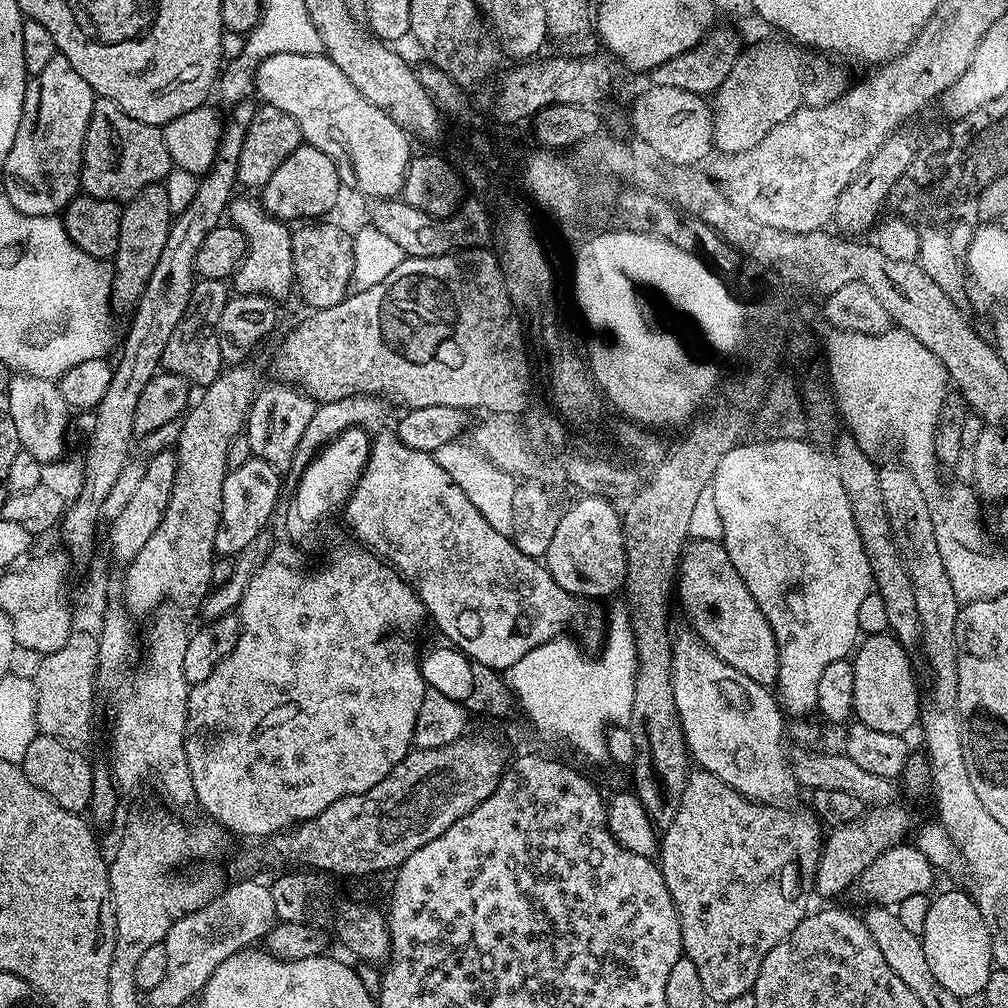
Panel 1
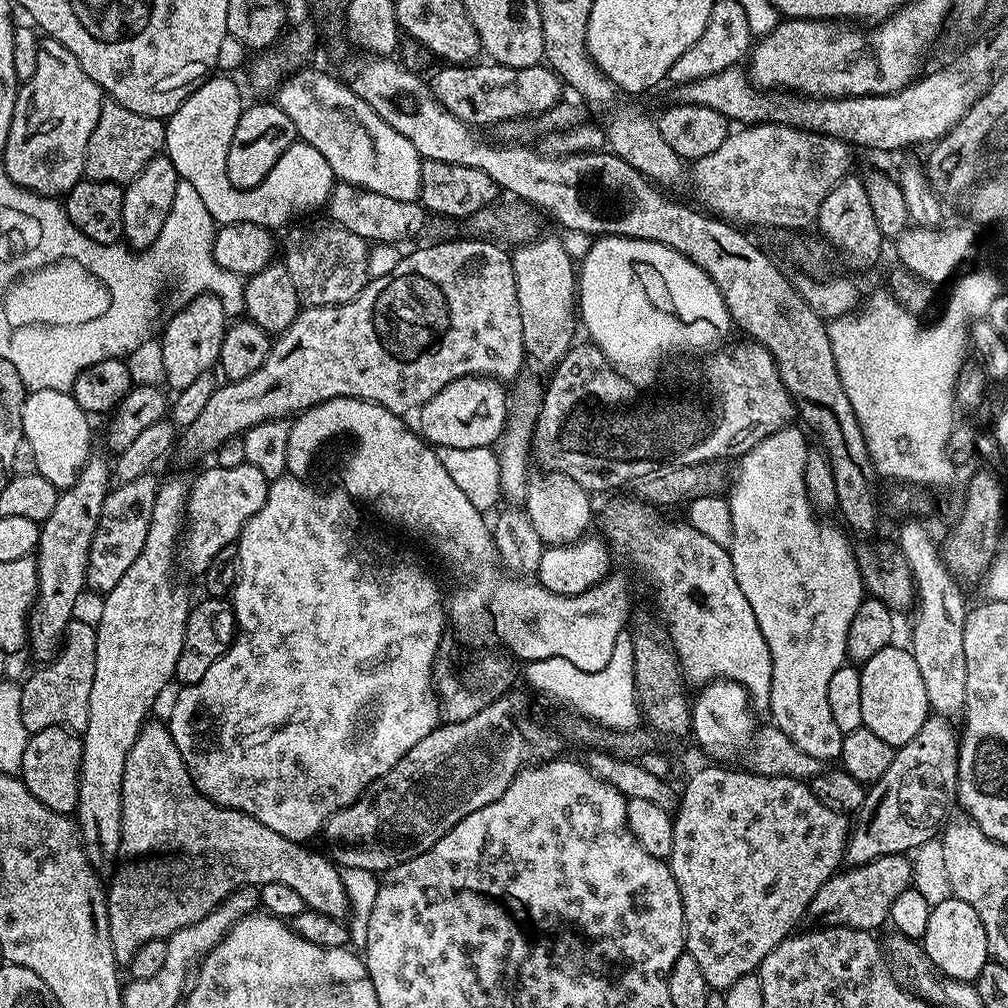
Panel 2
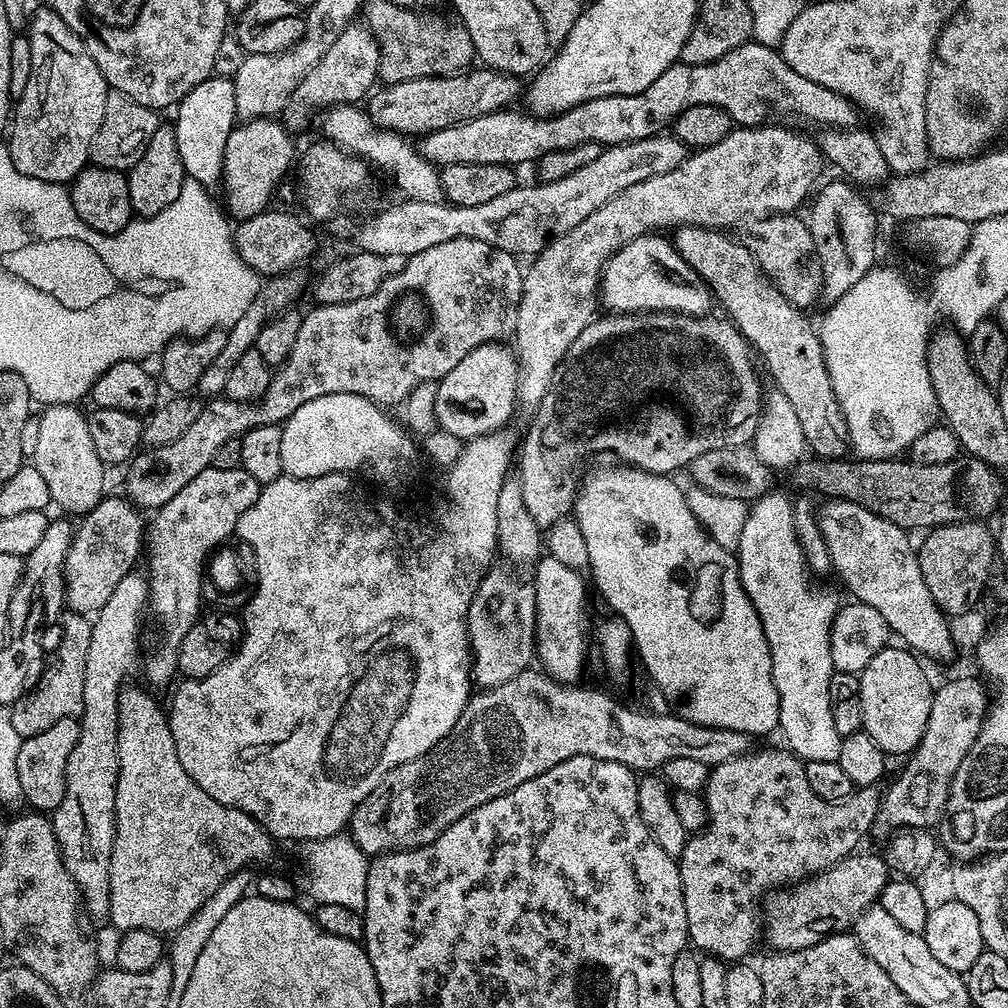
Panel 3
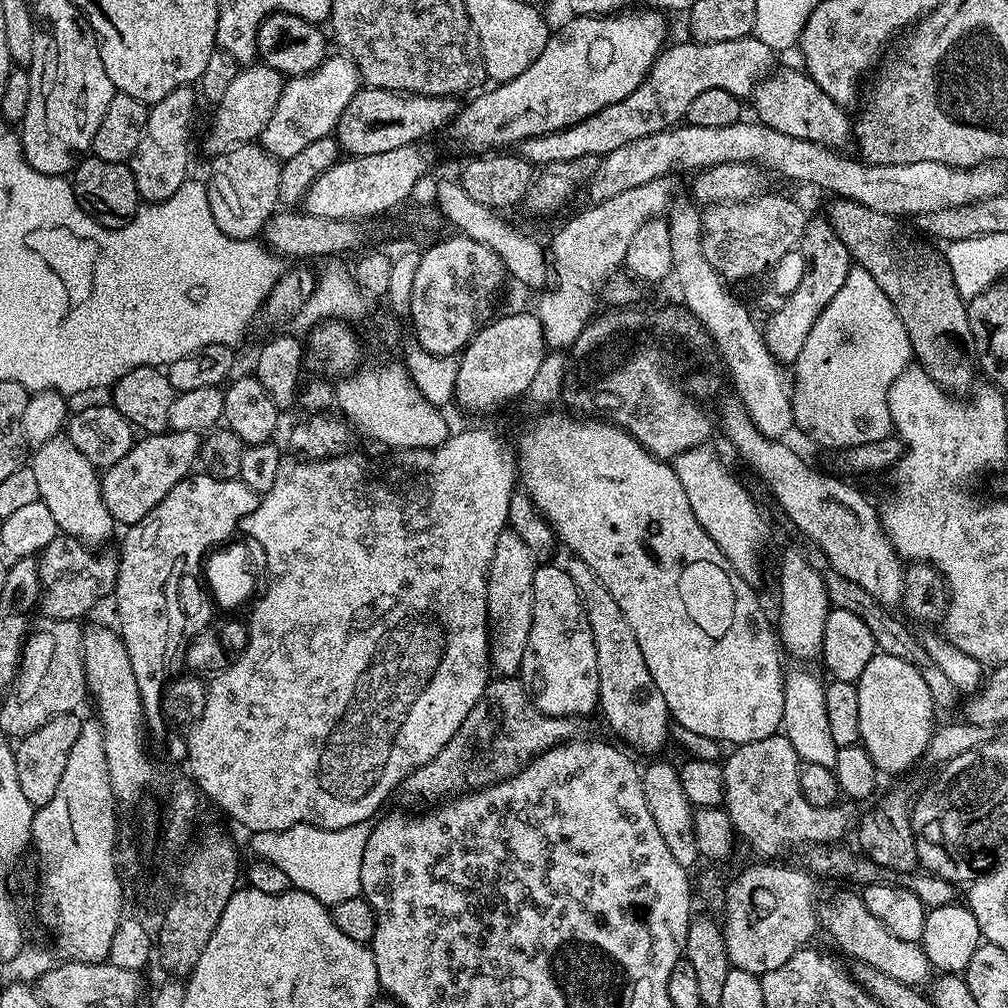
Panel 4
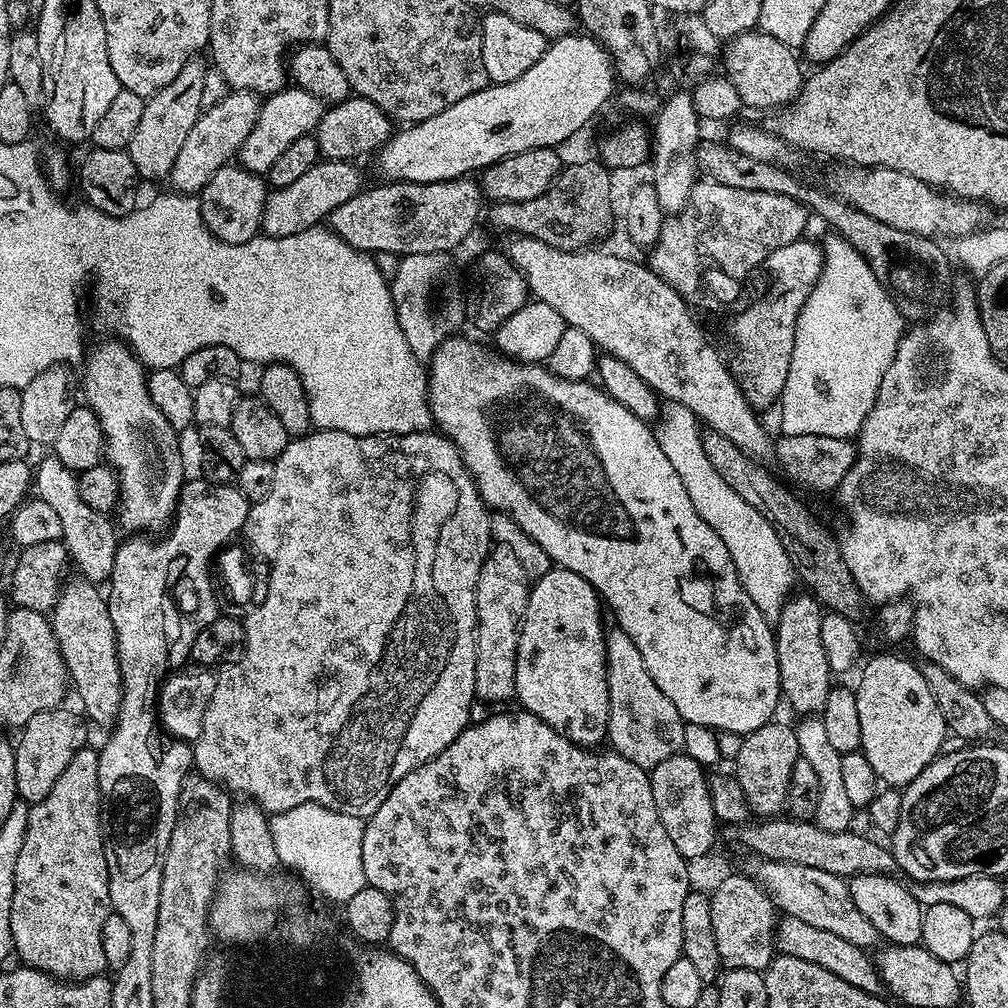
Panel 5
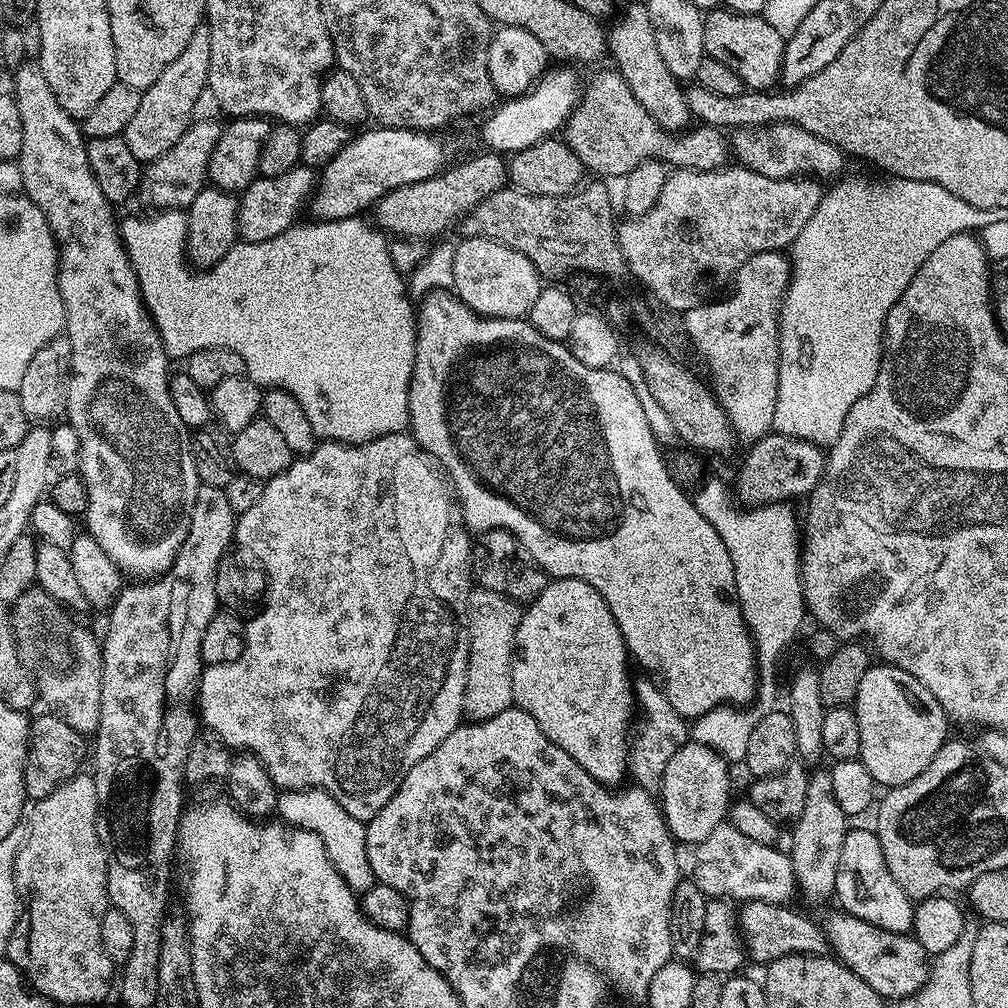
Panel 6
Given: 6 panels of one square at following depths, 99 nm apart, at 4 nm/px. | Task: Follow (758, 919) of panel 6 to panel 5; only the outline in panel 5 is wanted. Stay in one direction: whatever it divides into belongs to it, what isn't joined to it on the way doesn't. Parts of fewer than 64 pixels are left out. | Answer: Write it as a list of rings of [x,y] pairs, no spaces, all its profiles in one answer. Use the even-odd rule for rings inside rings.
[[[783,917],[777,925],[776,933],[777,951],[788,957],[800,958],[803,961],[813,962],[816,966],[822,966],[829,970],[844,982],[849,982],[855,988],[861,988],[871,996],[881,995],[885,991],[884,983],[881,982],[879,969],[876,968],[869,953],[846,938],[833,934],[828,930],[821,930],[816,926],[807,925],[792,917]]]

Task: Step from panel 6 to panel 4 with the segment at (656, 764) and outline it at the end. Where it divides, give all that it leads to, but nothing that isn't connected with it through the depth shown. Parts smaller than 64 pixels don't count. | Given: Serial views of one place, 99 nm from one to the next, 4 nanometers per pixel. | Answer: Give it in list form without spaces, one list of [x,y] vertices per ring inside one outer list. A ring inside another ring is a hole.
[[[560,550],[554,557],[554,563],[570,574],[570,582],[574,582],[578,598],[588,615],[590,634],[594,634],[594,654],[598,654],[599,715],[604,715],[613,734],[621,736],[629,749],[658,751],[668,740],[670,713],[666,698],[662,698],[662,690],[658,690],[650,669],[646,667],[646,658],[642,658],[642,646],[638,646],[638,638],[634,638],[634,630],[630,630],[630,622],[626,622],[626,614],[622,614],[622,606],[614,602],[614,594],[602,586],[598,574],[594,574],[582,558],[570,551]]]

